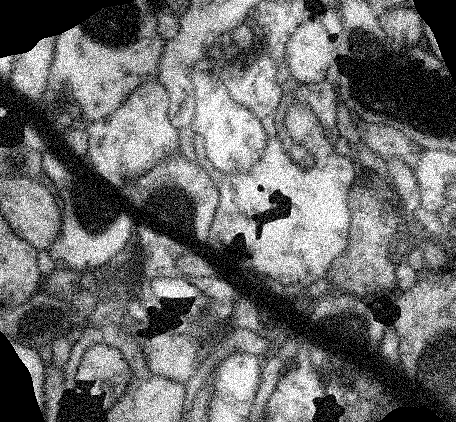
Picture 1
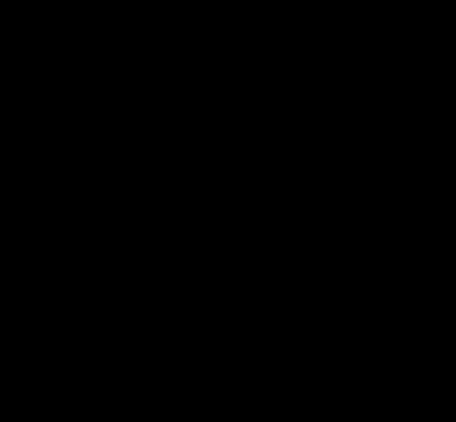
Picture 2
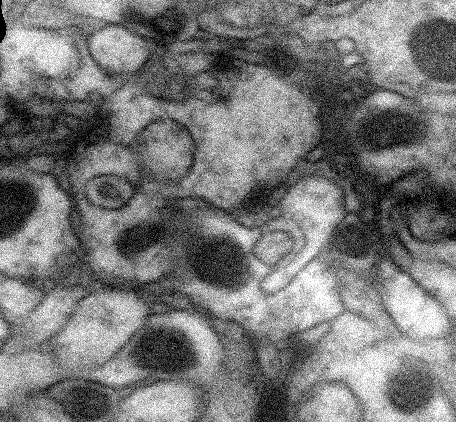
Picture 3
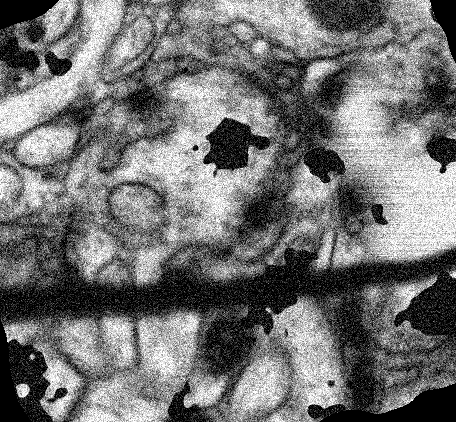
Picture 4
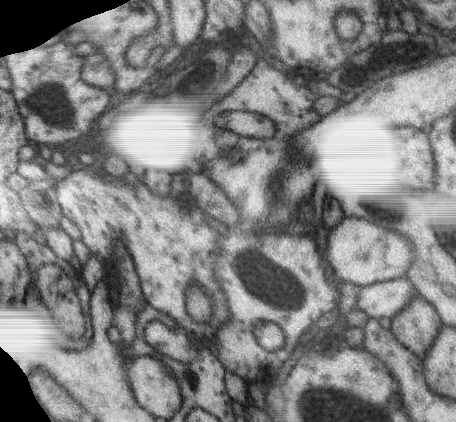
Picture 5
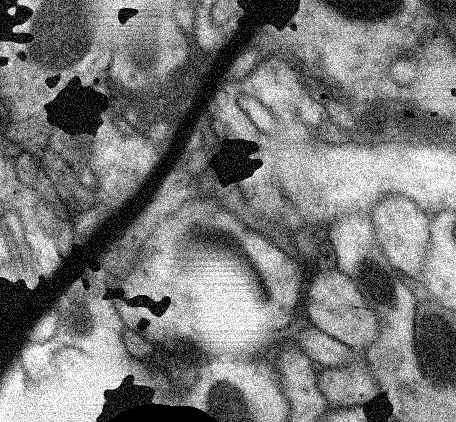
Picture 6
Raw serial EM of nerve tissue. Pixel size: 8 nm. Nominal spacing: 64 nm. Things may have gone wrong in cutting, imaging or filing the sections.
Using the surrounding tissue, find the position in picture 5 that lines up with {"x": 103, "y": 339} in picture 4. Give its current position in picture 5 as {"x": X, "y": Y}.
{"x": 404, "y": 310}

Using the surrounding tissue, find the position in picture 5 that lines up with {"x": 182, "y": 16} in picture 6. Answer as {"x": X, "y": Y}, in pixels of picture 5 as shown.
{"x": 91, "y": 76}

